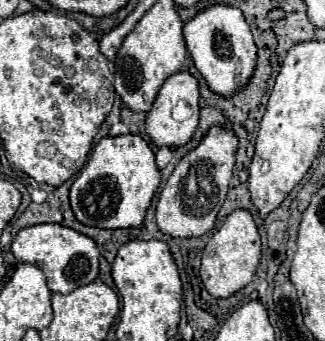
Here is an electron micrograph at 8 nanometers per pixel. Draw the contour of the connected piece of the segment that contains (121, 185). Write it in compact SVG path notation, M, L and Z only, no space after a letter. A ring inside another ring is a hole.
M136 134L102 138L80 176L70 186L70 208L78 222L96 228L134 228L144 222L152 196L160 186L154 152Z

